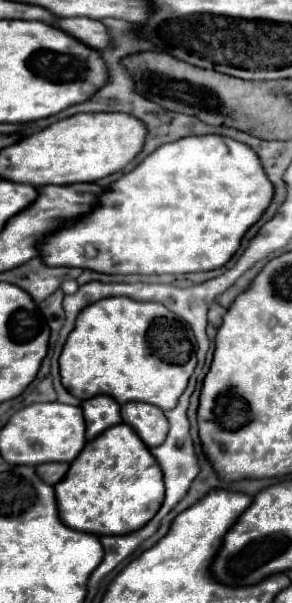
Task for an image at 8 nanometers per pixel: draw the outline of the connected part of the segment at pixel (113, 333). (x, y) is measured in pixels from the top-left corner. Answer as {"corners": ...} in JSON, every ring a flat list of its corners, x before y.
{"corners":[[106,297,86,307,78,319,74,331,68,335,66,347,60,355,60,377,66,391,78,399,90,399,94,395,110,395,120,405,128,401,144,401,160,407,162,411,174,409,178,397,184,393,190,375,194,373,196,359,194,347,188,339,186,321,166,309,162,303,134,301,130,297]]}

